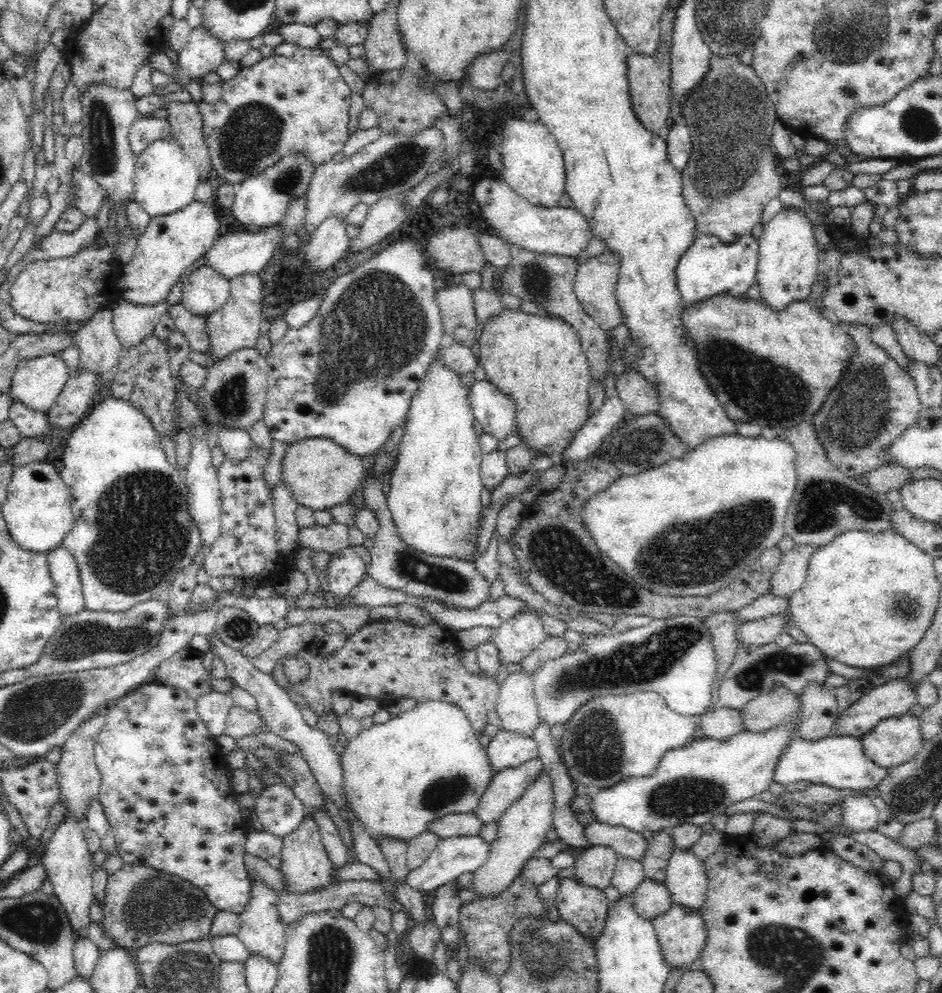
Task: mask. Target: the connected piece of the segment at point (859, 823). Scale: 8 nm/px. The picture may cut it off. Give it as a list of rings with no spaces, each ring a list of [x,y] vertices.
[[[853,795],[841,804],[844,812],[844,828],[848,828],[851,832],[876,831],[879,813],[869,796]]]

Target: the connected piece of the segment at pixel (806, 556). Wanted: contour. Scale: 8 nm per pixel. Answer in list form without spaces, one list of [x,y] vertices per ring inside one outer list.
[[[802,544],[784,553],[771,576],[768,592],[789,602],[804,584],[808,563],[815,549],[812,545]]]

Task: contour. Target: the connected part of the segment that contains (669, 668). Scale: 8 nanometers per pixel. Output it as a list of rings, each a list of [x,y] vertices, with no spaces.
[[[678,615],[666,617],[664,619],[653,619],[644,626],[631,628],[621,633],[613,632],[611,635],[590,635],[588,639],[584,640],[582,647],[576,648],[574,655],[562,655],[560,658],[554,658],[554,660],[544,662],[542,668],[540,668],[538,672],[532,674],[532,687],[534,687],[534,697],[536,697],[536,703],[538,703],[540,719],[548,721],[550,726],[553,726],[556,722],[563,722],[566,724],[567,720],[570,720],[572,713],[580,706],[580,704],[585,703],[586,700],[591,699],[592,697],[647,690],[660,693],[660,695],[664,697],[664,701],[668,703],[668,706],[674,712],[677,712],[682,716],[699,719],[703,714],[706,714],[708,710],[710,710],[710,706],[712,705],[712,692],[714,692],[716,676],[718,676],[718,655],[716,655],[716,649],[714,648],[714,643],[712,643],[712,631],[710,631],[710,627],[708,627],[704,620],[700,619],[699,616]]]

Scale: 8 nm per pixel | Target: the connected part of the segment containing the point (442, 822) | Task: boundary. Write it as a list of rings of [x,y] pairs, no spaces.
[[[474,812],[453,813],[428,822],[426,831],[436,835],[438,839],[448,839],[452,836],[476,836],[482,826],[484,823],[474,817]]]

